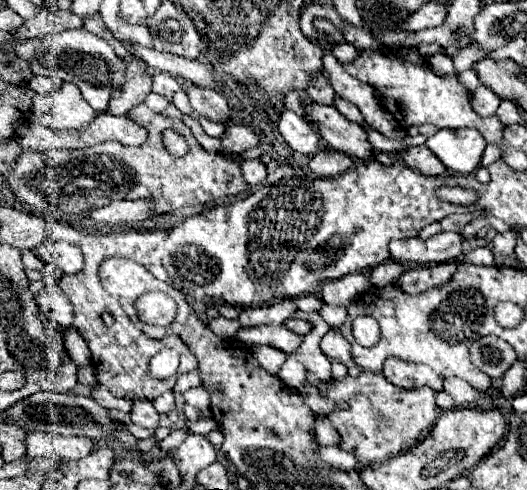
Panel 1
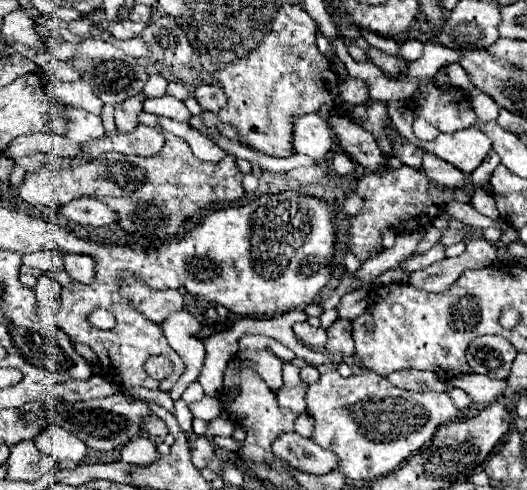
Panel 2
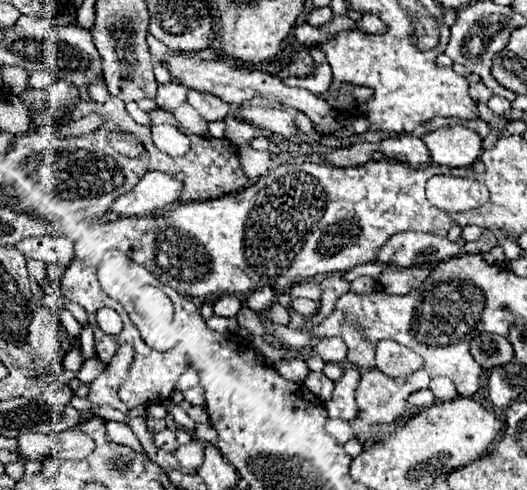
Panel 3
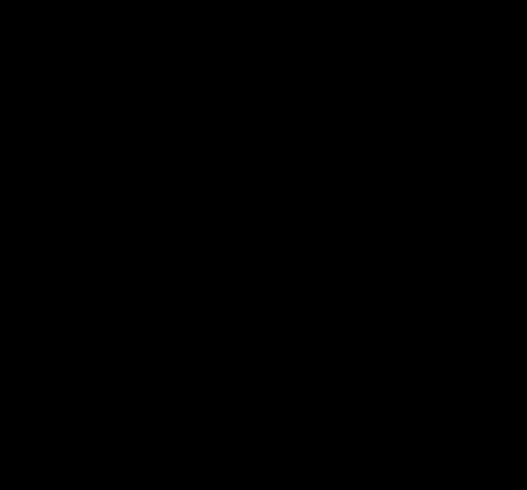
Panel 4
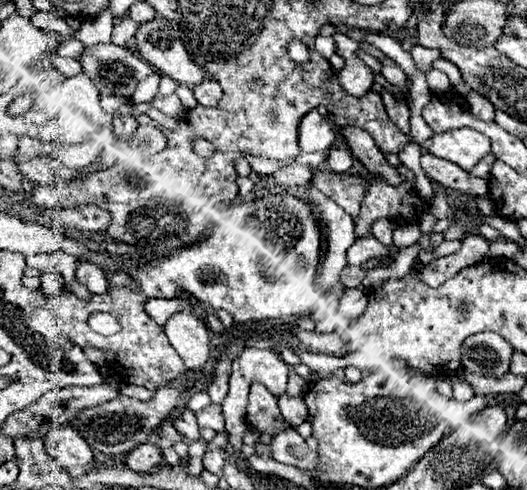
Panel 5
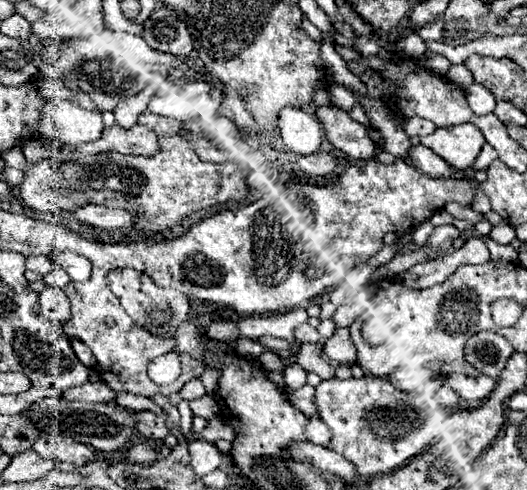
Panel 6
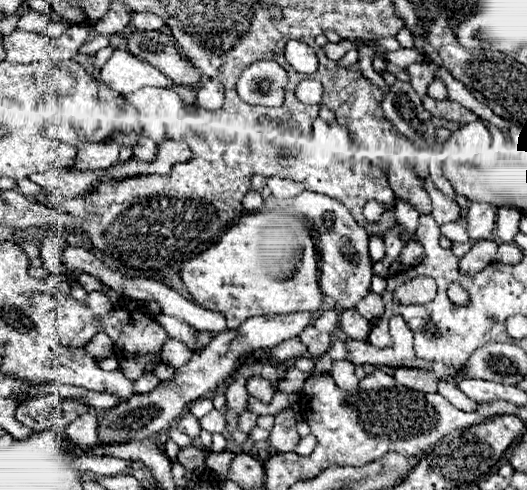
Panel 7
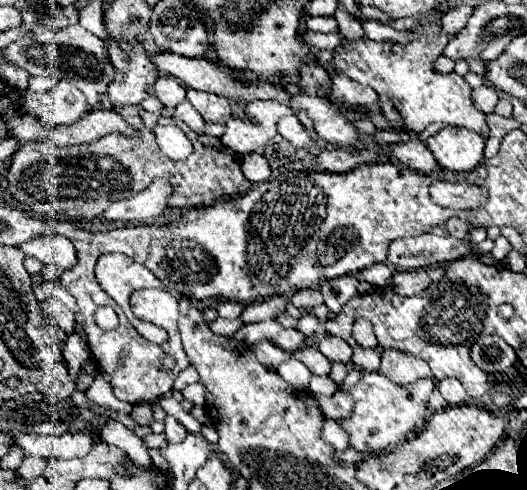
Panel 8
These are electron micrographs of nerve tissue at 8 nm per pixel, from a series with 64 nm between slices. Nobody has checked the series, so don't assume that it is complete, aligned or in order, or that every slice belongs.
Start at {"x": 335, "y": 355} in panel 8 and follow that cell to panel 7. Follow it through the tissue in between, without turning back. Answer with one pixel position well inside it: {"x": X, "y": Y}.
{"x": 352, "y": 323}

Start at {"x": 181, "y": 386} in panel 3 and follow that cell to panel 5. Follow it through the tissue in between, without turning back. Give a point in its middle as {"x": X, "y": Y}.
{"x": 200, "y": 400}

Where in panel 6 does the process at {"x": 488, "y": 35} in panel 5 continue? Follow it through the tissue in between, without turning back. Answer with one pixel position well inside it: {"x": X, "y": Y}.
{"x": 460, "y": 23}

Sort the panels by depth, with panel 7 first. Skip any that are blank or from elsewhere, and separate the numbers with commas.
7, 5, 2, 6, 1, 8, 3

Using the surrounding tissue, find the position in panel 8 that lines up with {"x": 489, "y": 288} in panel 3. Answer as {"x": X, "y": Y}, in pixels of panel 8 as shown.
{"x": 492, "y": 291}

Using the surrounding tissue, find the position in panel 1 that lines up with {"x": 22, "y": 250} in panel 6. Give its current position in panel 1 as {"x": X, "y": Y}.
{"x": 19, "y": 246}

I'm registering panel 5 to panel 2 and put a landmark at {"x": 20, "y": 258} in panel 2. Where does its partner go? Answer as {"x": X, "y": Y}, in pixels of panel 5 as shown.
{"x": 25, "y": 261}

